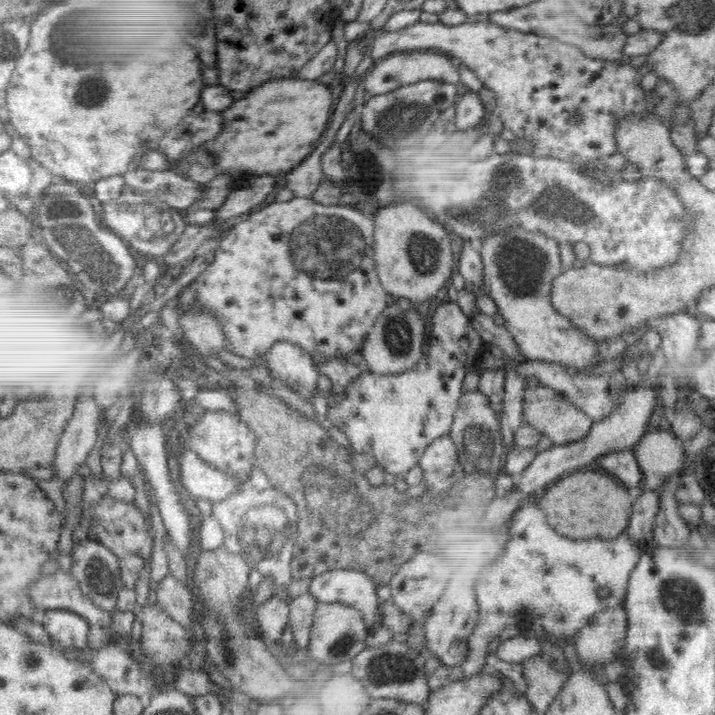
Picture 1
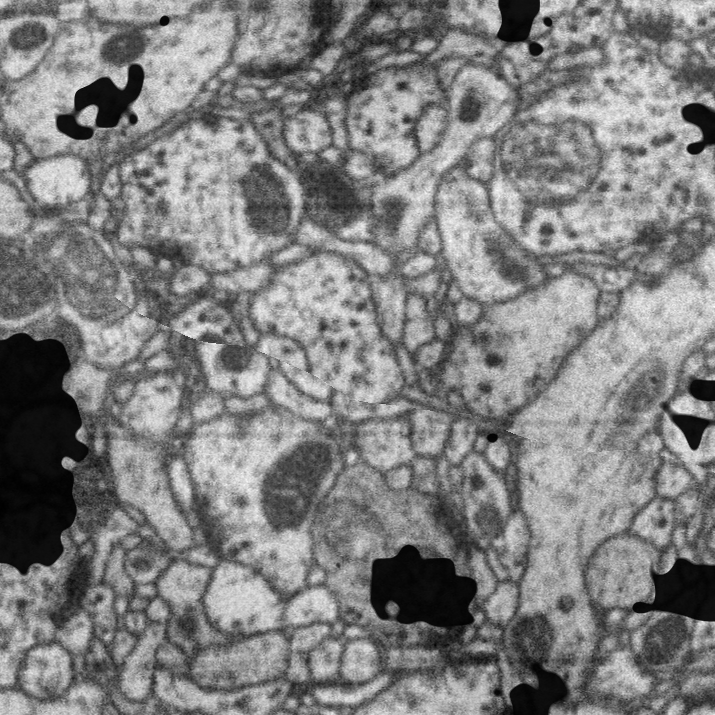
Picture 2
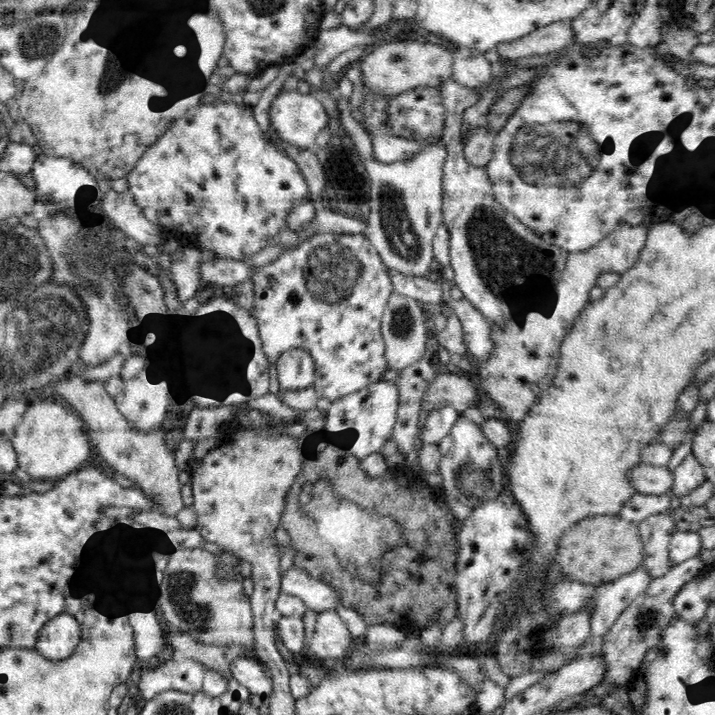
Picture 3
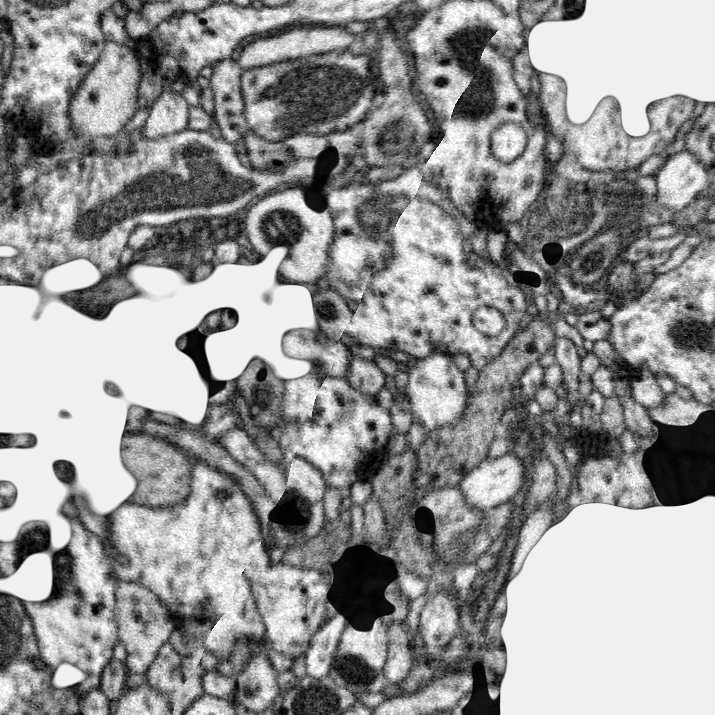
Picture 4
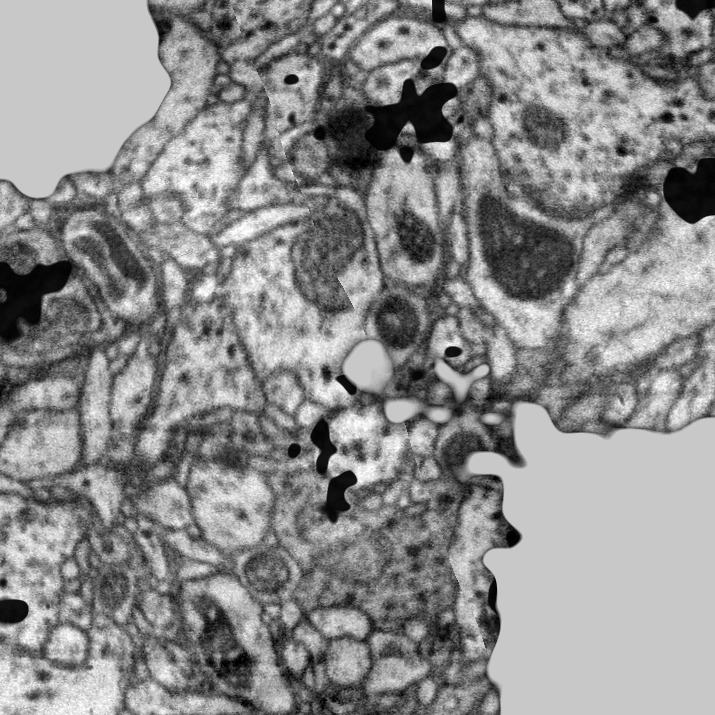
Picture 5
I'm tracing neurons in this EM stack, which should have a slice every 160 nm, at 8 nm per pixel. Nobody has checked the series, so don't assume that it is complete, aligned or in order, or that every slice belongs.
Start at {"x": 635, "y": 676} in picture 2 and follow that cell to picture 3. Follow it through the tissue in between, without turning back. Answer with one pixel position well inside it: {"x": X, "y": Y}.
{"x": 579, "y": 676}

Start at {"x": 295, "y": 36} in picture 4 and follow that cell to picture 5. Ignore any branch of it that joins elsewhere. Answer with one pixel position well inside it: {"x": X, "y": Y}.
{"x": 396, "y": 38}

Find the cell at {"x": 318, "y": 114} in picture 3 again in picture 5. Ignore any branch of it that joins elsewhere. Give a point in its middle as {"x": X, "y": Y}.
{"x": 287, "y": 90}

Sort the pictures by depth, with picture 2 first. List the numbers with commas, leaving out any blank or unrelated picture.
2, 3, 5, 1, 4

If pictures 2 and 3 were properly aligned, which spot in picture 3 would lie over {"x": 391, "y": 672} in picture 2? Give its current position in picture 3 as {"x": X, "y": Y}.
{"x": 368, "y": 665}

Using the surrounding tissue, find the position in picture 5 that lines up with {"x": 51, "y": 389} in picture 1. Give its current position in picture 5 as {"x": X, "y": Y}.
{"x": 59, "y": 402}

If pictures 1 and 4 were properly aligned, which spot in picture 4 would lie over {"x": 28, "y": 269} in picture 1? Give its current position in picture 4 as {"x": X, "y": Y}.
{"x": 653, "y": 278}

